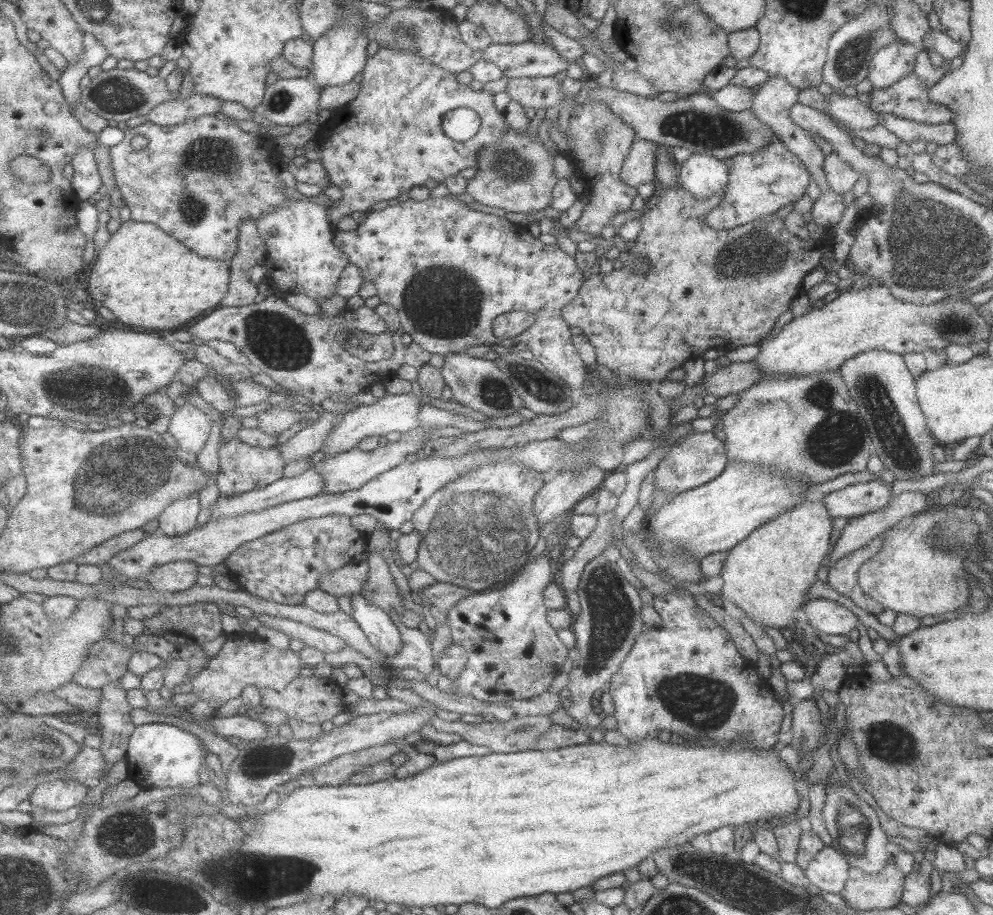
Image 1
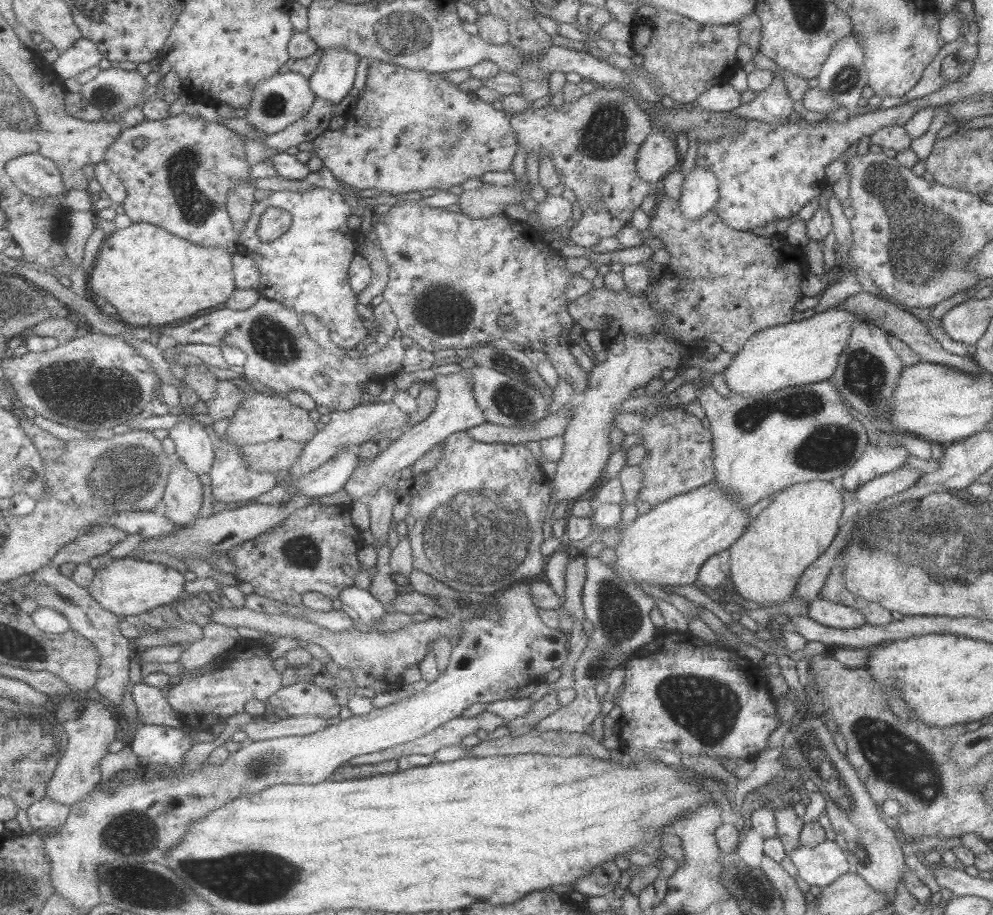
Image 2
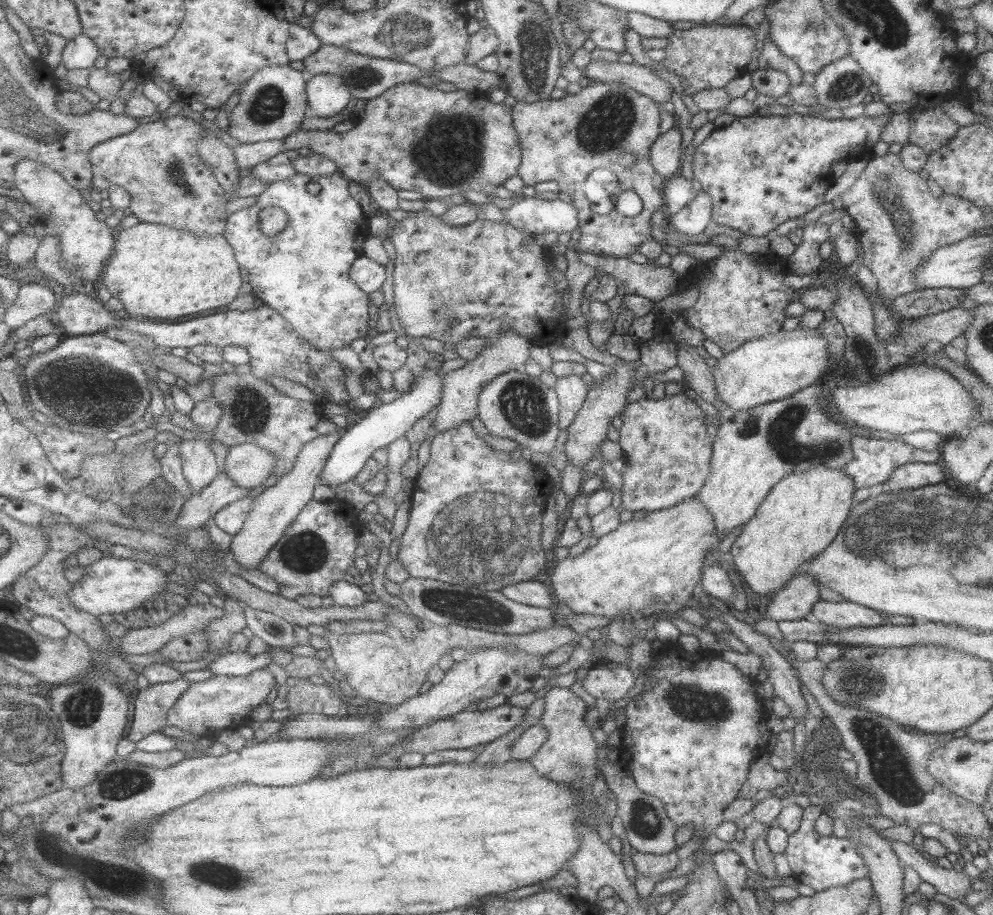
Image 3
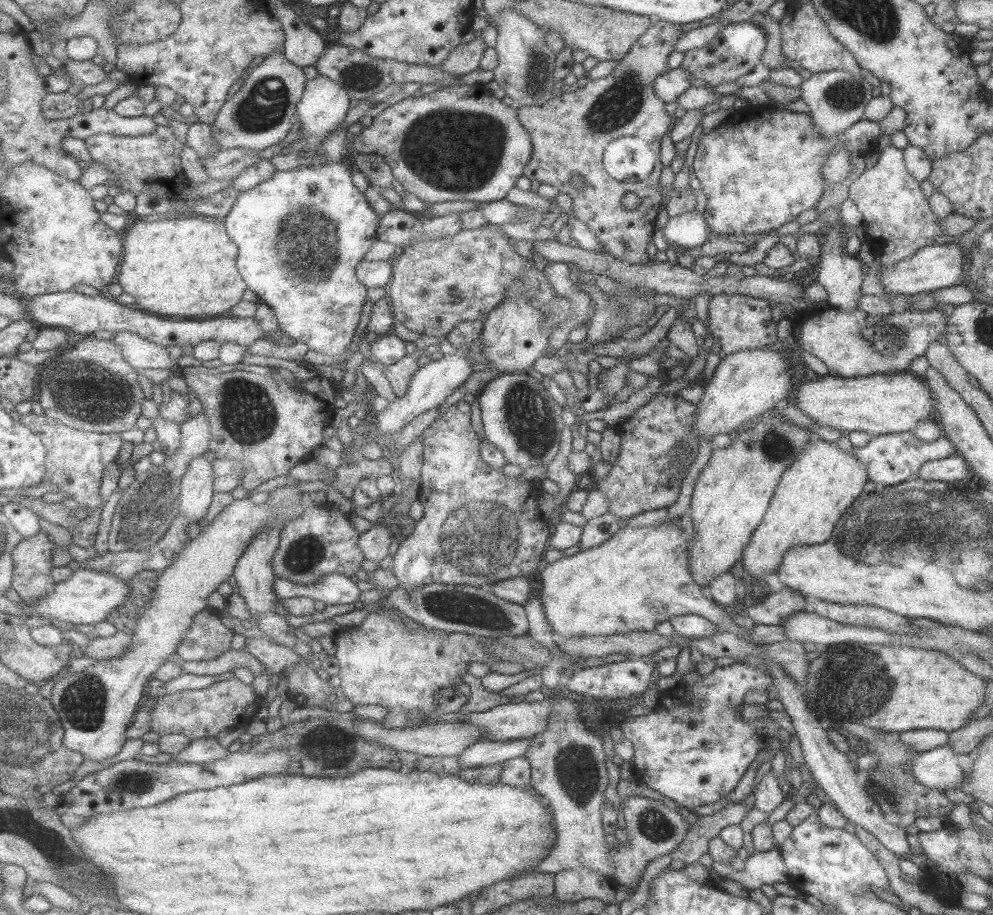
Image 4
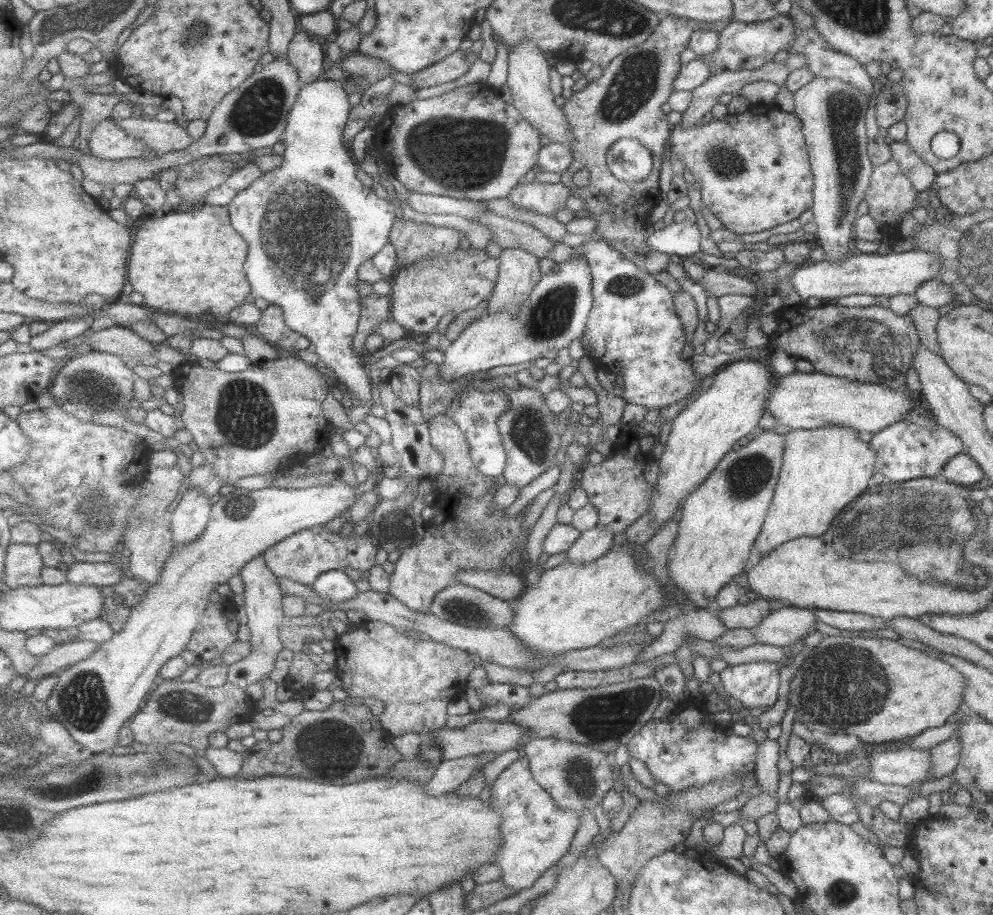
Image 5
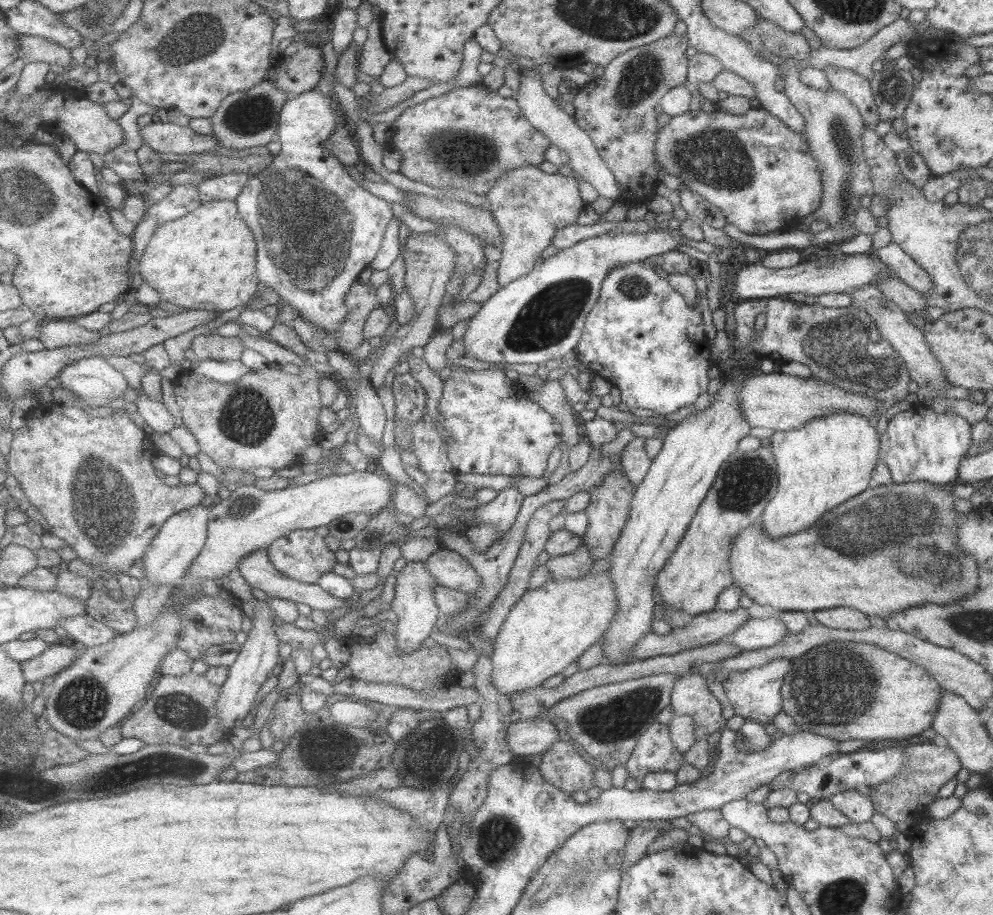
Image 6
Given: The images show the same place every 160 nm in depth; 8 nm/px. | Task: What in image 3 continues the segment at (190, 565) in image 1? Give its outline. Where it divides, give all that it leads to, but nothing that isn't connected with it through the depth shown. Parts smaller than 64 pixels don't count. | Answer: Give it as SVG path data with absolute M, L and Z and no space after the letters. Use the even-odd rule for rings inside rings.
M103 557L86 566L81 580L71 589L71 600L85 612L101 614L119 614L131 612L147 601L153 600L167 588L167 574L147 562L130 558Z

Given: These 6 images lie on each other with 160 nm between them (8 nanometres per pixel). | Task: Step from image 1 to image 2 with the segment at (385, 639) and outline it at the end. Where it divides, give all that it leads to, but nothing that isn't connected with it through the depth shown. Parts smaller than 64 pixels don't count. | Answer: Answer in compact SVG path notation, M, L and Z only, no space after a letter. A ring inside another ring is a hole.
M348 586L340 594L343 599L343 610L358 622L361 631L376 632L372 624L378 624L388 613L386 604L382 603L369 589Z

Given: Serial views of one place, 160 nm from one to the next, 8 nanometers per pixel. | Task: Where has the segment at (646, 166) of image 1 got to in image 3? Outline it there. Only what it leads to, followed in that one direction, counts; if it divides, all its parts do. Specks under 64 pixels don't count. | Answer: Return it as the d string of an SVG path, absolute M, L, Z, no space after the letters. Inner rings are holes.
M674 126L668 131L659 133L651 143L648 152L649 162L653 170L665 180L679 174L681 146L682 134Z

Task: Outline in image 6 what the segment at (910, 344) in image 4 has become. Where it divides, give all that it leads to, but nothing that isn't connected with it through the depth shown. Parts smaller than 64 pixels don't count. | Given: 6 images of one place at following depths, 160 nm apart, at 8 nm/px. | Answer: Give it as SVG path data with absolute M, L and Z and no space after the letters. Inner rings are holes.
M773 297L738 300L737 305L733 309L733 312L735 319L735 342L737 345L742 346L742 348L744 348L745 342L748 341L750 336L753 334L752 328L755 315L765 314L765 325L761 330L759 338L751 345L751 352L755 352L755 354L760 358L768 358L771 360L777 360L777 358L781 358L781 360L784 360L785 362L801 362L801 364L806 364L810 368L811 376L815 377L816 379L831 383L832 385L835 385L836 387L839 387L843 390L850 390L851 392L866 394L868 397L876 398L877 400L880 400L885 407L903 399L908 394L907 384L909 384L910 376L906 366L904 365L903 359L897 354L897 351L881 336L879 329L874 323L874 320L866 310L861 310L860 308L854 307L853 305L846 306L845 308L825 308L811 301L797 302L794 300L790 301L789 298L785 297Z

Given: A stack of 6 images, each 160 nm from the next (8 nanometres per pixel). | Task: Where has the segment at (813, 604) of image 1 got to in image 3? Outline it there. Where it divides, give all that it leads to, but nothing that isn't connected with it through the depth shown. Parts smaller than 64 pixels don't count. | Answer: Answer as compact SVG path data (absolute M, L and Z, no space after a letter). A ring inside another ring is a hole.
M819 599L811 609L819 622L837 628L873 628L885 624L878 611L845 600L825 602Z

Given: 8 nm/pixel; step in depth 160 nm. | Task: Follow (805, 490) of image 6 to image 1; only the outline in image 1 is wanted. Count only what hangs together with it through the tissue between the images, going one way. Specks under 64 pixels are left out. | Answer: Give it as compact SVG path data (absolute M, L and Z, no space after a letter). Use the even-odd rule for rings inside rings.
M815 495L795 505L787 513L776 516L752 530L742 541L728 550L723 568L719 570L719 577L723 580L720 600L731 601L751 619L757 620L762 628L796 628L794 613L807 601L807 589L817 580L817 570L821 567L823 558L830 552L831 521L827 509L820 502L820 496Z

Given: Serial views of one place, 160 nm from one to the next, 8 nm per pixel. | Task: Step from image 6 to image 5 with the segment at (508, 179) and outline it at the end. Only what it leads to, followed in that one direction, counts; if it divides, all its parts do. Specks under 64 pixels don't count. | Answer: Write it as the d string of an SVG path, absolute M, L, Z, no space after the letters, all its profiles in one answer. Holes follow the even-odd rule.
M539 181L519 182L511 190L508 199L518 207L554 217L555 210L565 207L570 189L559 183L541 183ZM522 248L503 249L498 285L491 294L488 314L510 312L515 314L519 305L527 300L541 277L540 259Z

